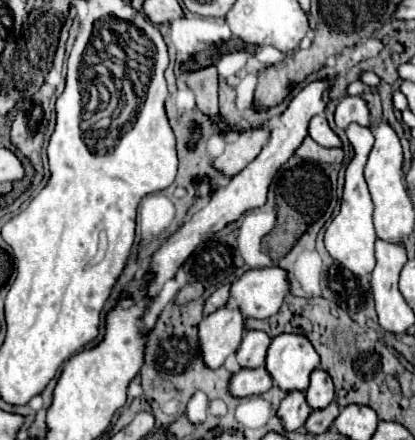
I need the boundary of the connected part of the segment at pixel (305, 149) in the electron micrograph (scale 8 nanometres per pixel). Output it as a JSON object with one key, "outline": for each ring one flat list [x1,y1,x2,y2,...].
{"outline":[[306,137,302,141,302,145,296,149,294,155,302,157,302,159,314,159,314,161,320,161,320,163,342,163,344,161,344,151,342,149,320,147,310,137]]}

